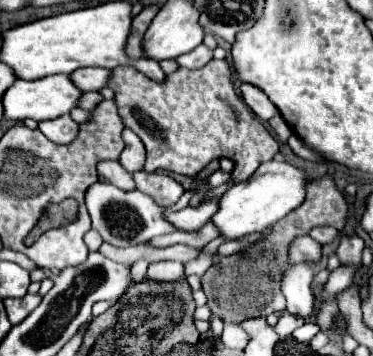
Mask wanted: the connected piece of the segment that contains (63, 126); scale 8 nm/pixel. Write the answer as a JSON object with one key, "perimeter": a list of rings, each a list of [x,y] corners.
{"perimeter":[[[64,114],[64,116],[60,116],[60,118],[40,122],[38,128],[40,128],[52,142],[56,142],[56,144],[68,144],[68,142],[72,142],[72,138],[76,136],[78,124],[70,118],[70,114]]]}

